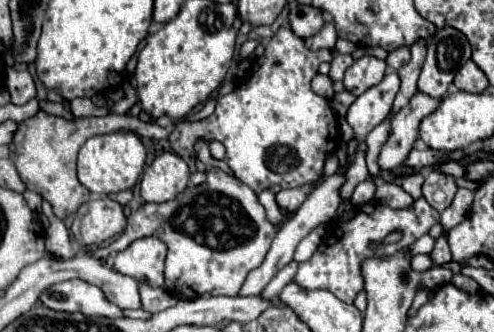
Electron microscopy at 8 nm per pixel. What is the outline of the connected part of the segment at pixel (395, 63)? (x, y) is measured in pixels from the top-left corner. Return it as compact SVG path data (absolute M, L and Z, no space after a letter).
M403 47L403 49L395 49L395 51L391 51L389 55L387 55L387 65L391 67L391 69L399 69L401 65L405 65L407 61L409 61L409 49L407 47Z

